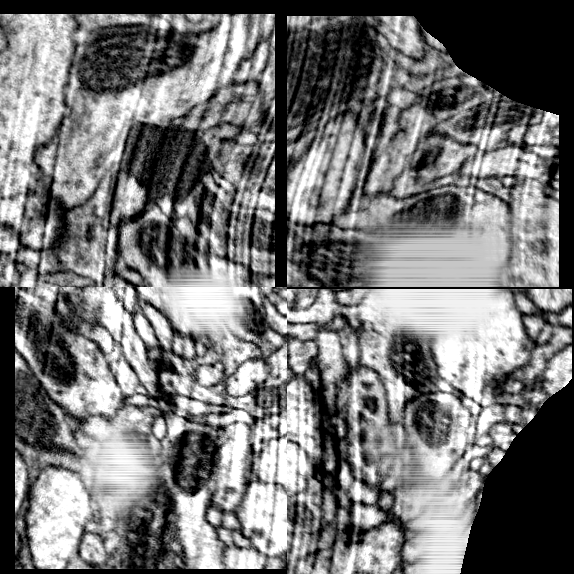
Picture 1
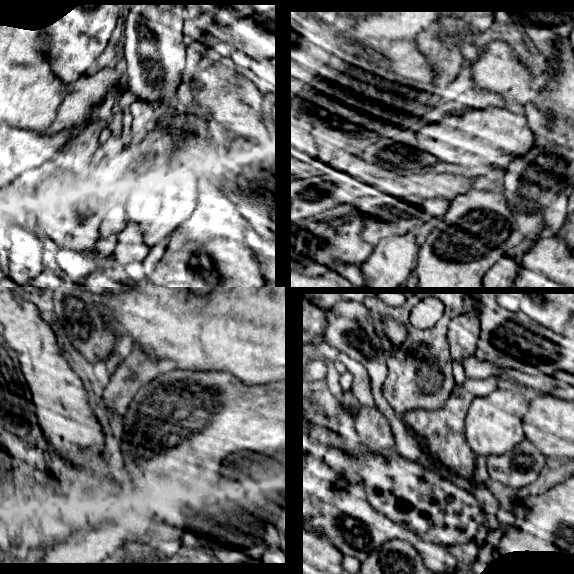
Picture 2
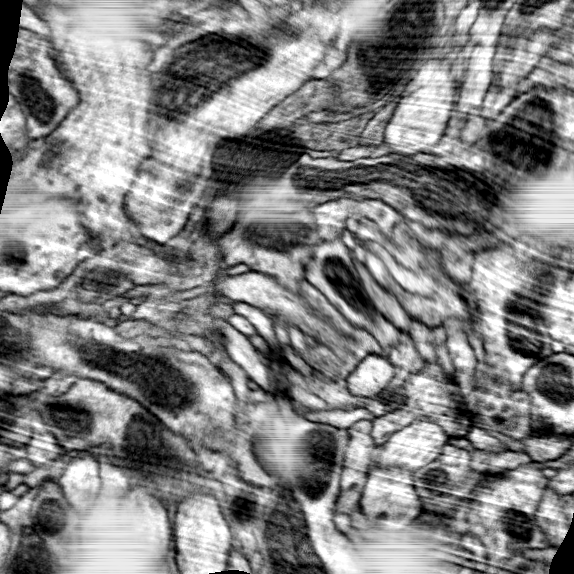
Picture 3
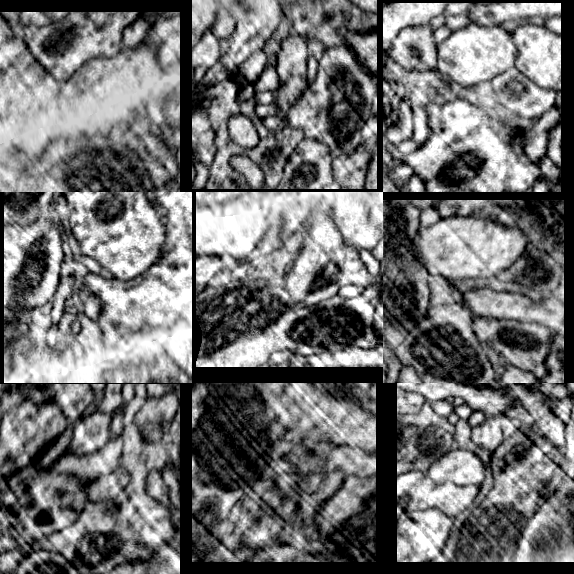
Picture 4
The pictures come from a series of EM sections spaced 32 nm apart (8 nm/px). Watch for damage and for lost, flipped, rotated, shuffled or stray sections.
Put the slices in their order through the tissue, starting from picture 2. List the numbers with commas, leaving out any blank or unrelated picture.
2, 4, 1, 3

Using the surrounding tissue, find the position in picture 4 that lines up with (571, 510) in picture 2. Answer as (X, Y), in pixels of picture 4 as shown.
(467, 133)

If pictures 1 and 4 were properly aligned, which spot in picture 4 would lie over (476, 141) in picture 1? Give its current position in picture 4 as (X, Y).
(547, 372)

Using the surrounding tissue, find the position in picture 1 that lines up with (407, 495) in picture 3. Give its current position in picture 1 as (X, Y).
(286, 521)

